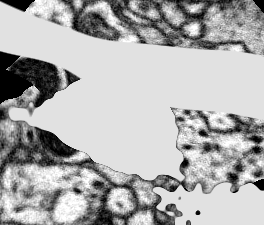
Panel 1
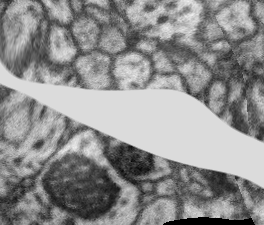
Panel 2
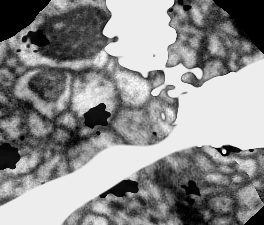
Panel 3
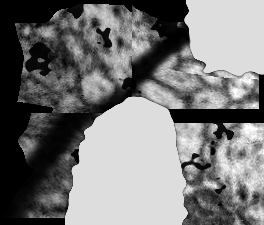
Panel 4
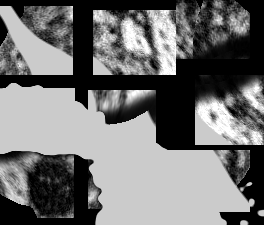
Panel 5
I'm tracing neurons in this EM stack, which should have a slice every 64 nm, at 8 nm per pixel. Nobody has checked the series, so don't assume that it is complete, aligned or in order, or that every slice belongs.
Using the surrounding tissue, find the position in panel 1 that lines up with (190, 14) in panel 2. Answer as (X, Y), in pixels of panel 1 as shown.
(191, 120)

